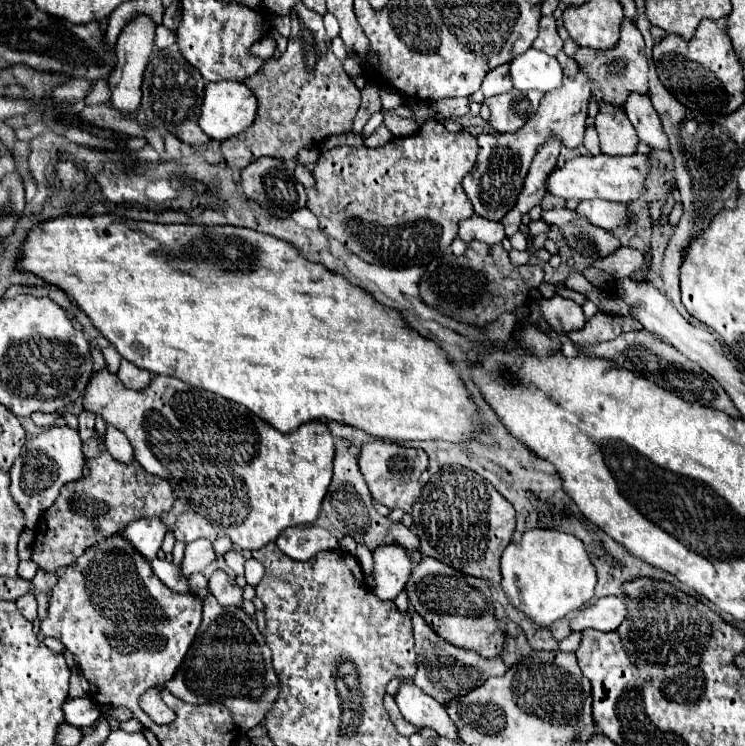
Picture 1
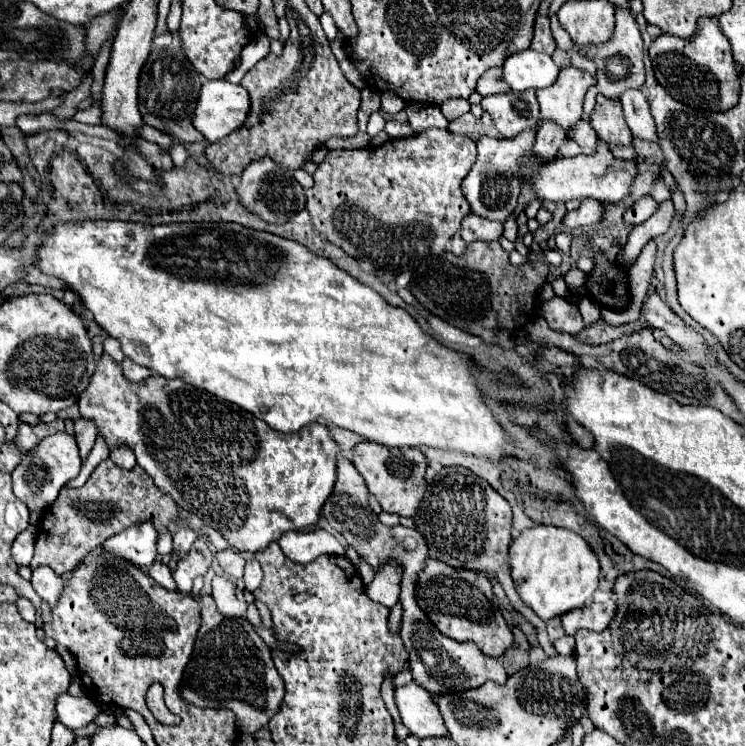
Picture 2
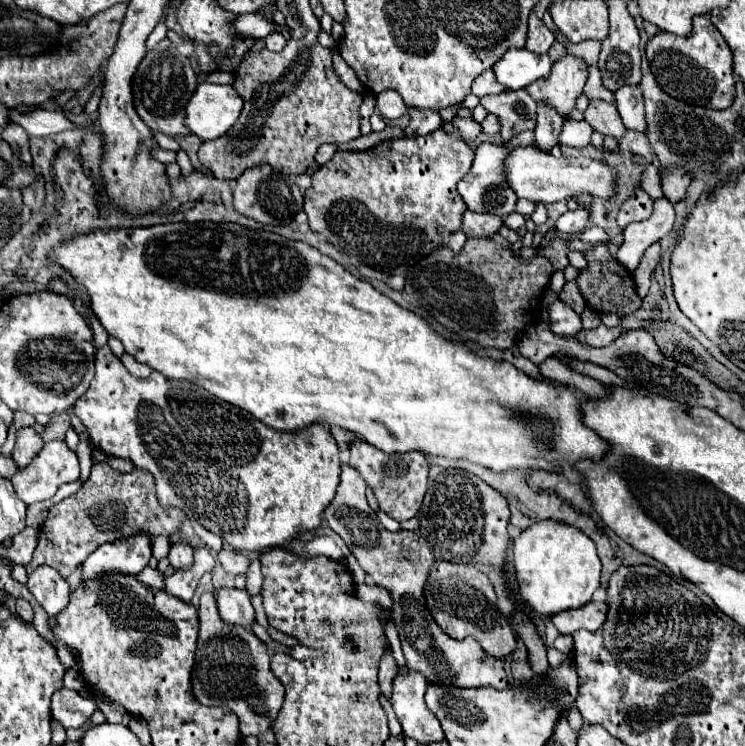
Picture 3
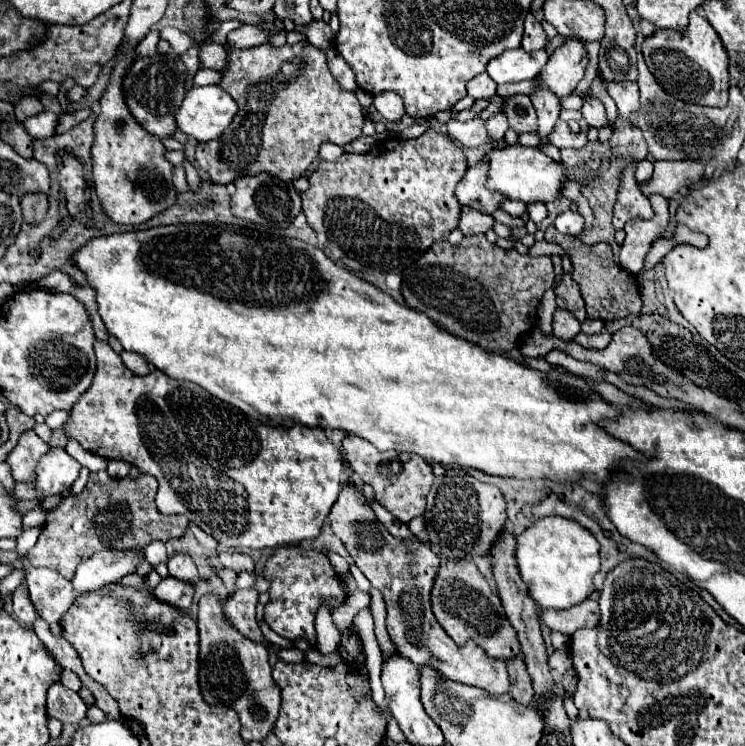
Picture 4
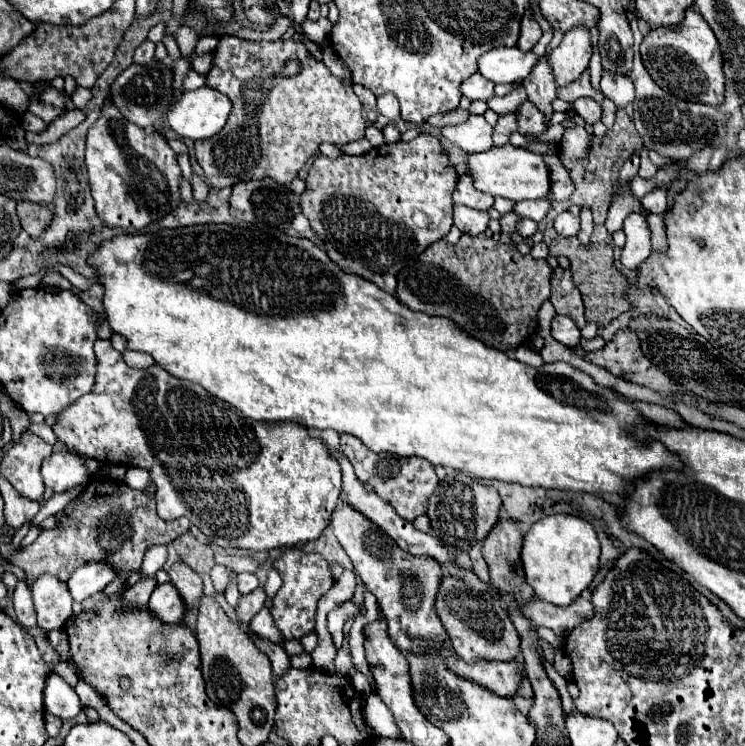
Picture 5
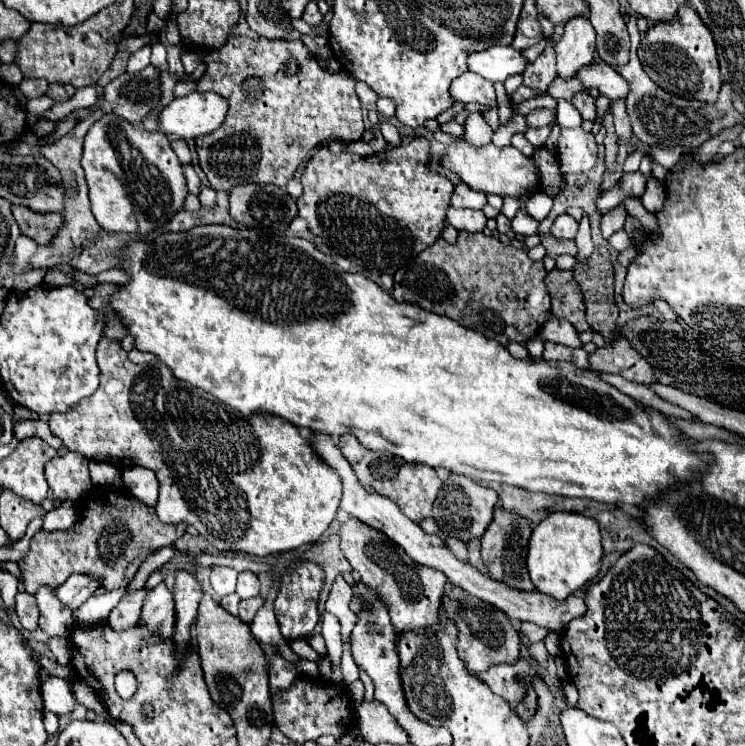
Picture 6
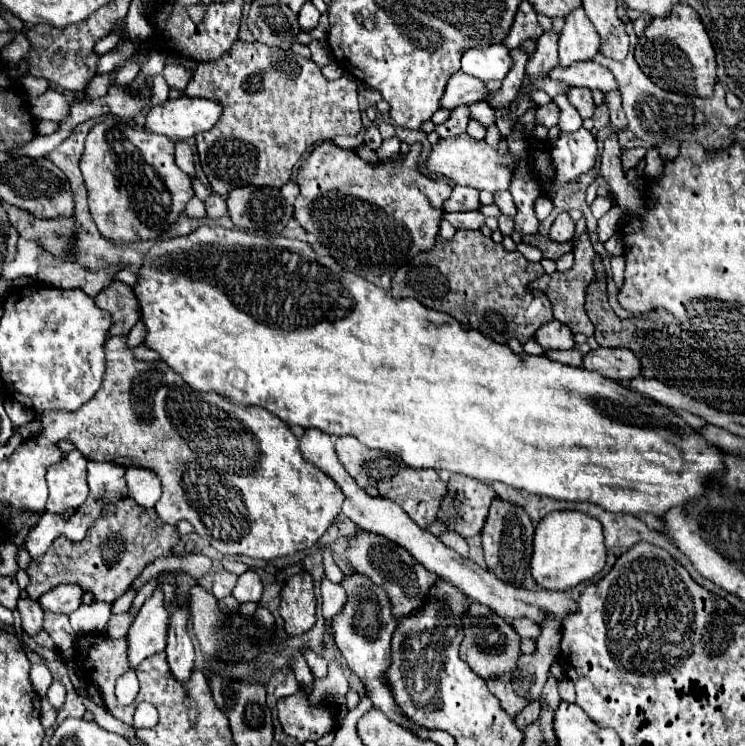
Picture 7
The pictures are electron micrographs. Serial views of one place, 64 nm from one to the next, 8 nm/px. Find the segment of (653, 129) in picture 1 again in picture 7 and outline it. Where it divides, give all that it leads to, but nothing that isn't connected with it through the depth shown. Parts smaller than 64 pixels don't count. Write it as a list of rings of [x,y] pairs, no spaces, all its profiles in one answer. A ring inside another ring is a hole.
[[[594,60],[578,62],[578,66],[570,66],[570,70],[562,70],[560,66],[556,66],[550,78],[564,80],[570,86],[584,86],[588,90],[600,90],[604,94],[618,90],[618,82],[614,74],[606,66],[600,66]]]

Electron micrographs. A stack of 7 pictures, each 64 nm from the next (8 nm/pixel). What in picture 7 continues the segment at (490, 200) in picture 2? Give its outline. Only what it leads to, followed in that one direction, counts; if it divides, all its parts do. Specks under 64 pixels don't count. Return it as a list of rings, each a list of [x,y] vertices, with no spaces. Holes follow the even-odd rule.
[[[454,186],[452,196],[446,200],[444,212],[464,212],[464,210],[478,210],[478,190],[466,186]]]

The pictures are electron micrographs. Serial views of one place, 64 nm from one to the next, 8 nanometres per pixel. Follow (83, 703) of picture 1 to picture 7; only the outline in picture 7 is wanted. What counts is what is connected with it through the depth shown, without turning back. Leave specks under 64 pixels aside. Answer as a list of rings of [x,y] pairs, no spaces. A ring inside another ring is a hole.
[[[54,680],[52,684],[50,684],[50,688],[46,690],[46,694],[44,694],[44,698],[56,708],[56,710],[62,710],[62,706],[64,706],[64,700],[66,700],[66,690],[64,690],[64,686],[62,686],[62,682],[58,682],[58,680]]]

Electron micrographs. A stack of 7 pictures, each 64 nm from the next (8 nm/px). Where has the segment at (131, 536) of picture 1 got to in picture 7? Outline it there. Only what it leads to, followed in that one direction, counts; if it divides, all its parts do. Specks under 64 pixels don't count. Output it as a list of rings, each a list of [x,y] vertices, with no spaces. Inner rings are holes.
[[[60,584],[54,590],[40,596],[44,610],[54,610],[56,614],[72,614],[80,604],[86,590],[78,584]]]

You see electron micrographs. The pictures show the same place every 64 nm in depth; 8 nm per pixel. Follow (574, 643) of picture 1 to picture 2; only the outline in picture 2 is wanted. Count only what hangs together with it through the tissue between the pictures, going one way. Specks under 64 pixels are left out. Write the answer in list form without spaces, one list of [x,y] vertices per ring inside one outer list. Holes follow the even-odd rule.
[[[564,636],[554,642],[554,648],[558,654],[574,654],[574,646],[576,646],[574,636]]]

